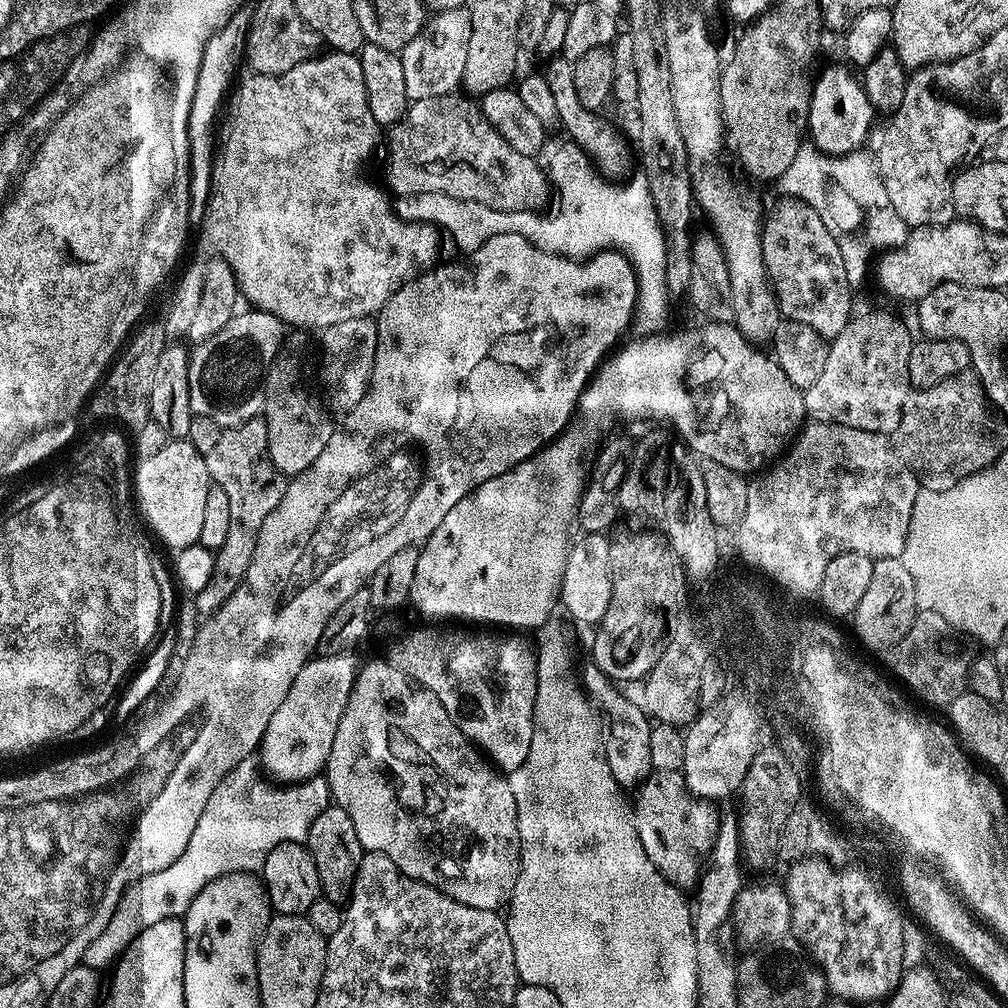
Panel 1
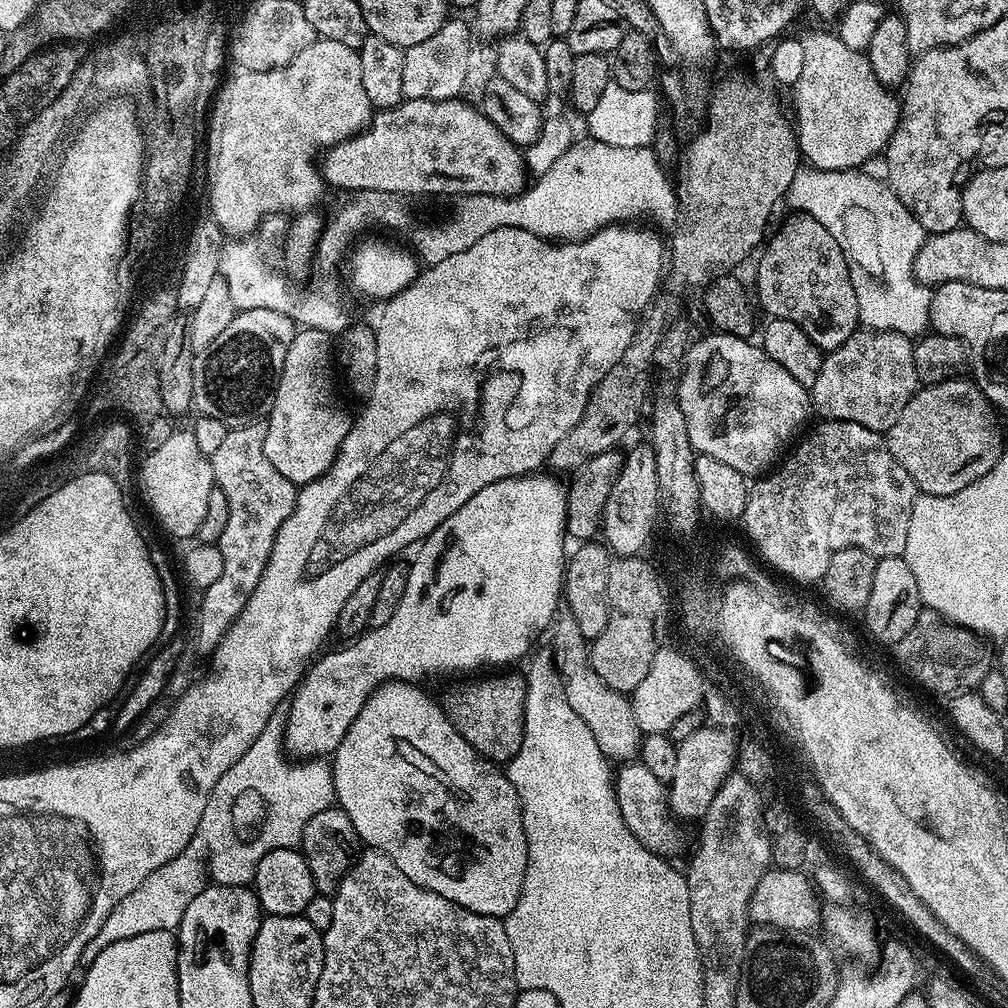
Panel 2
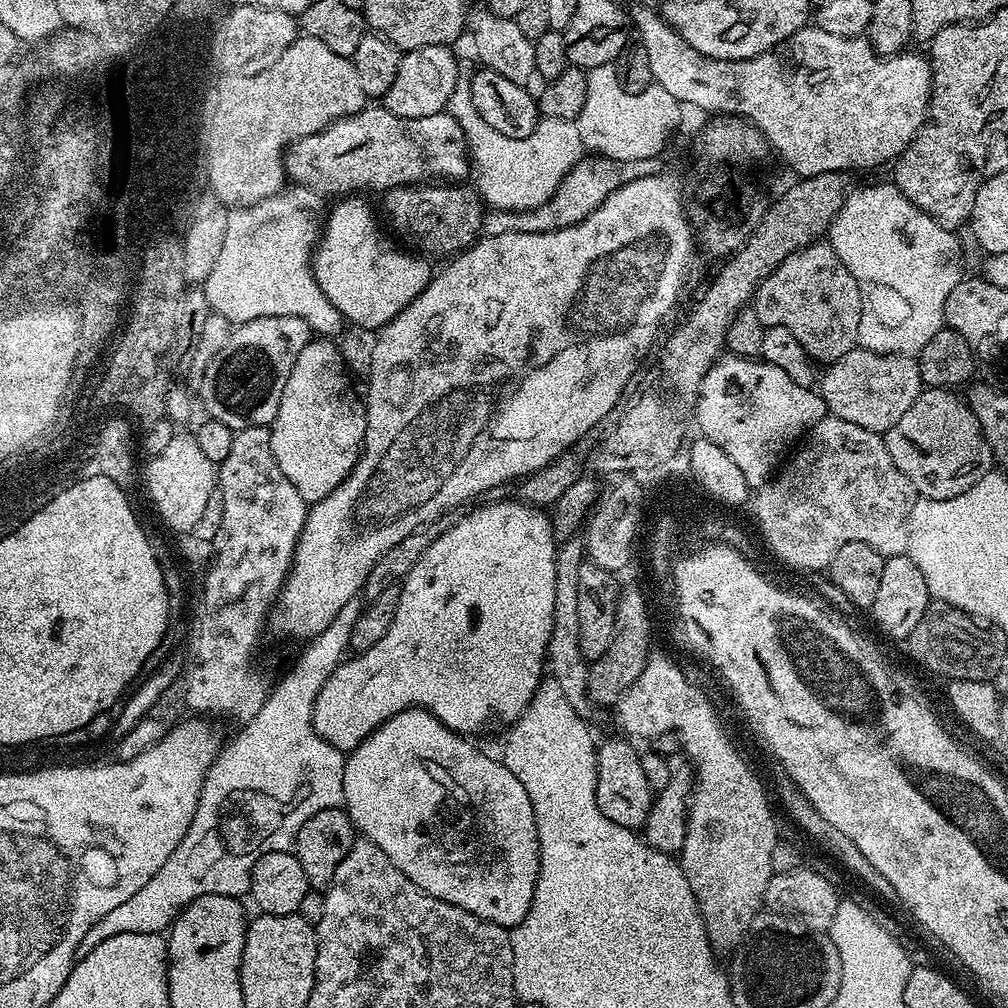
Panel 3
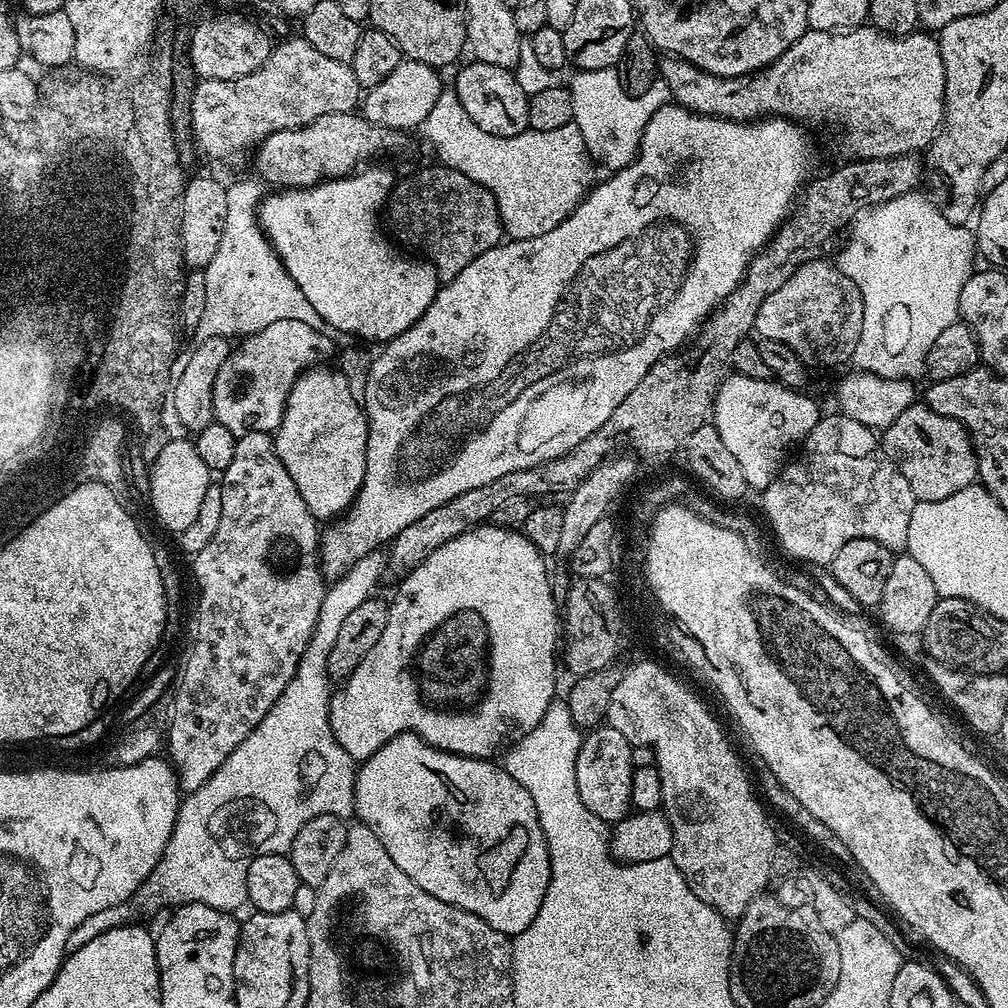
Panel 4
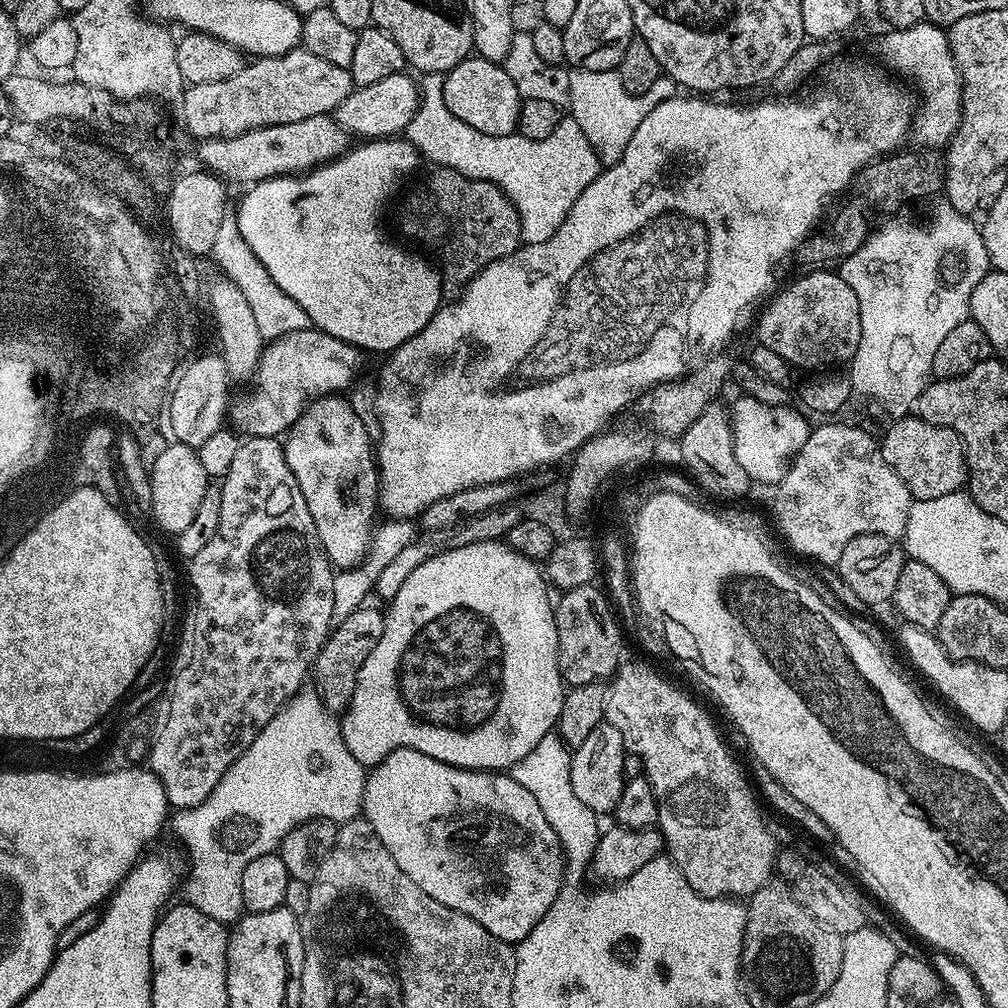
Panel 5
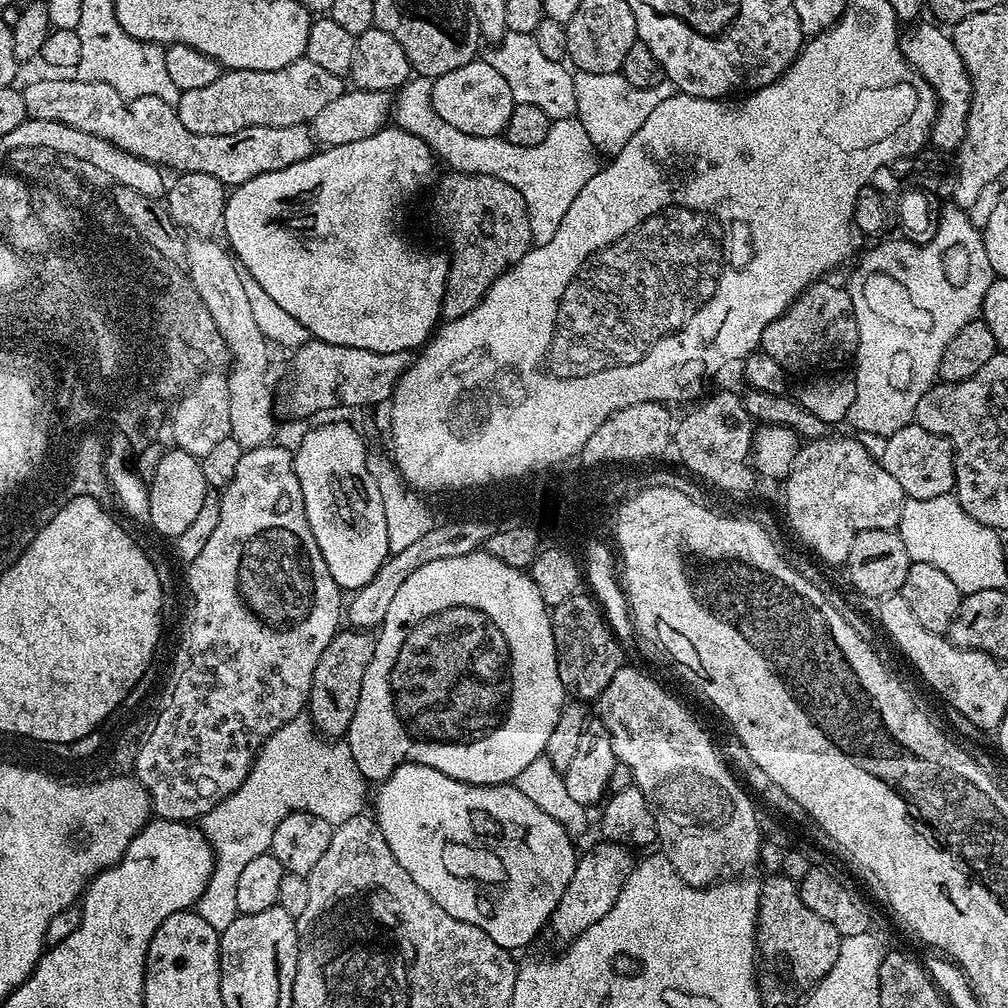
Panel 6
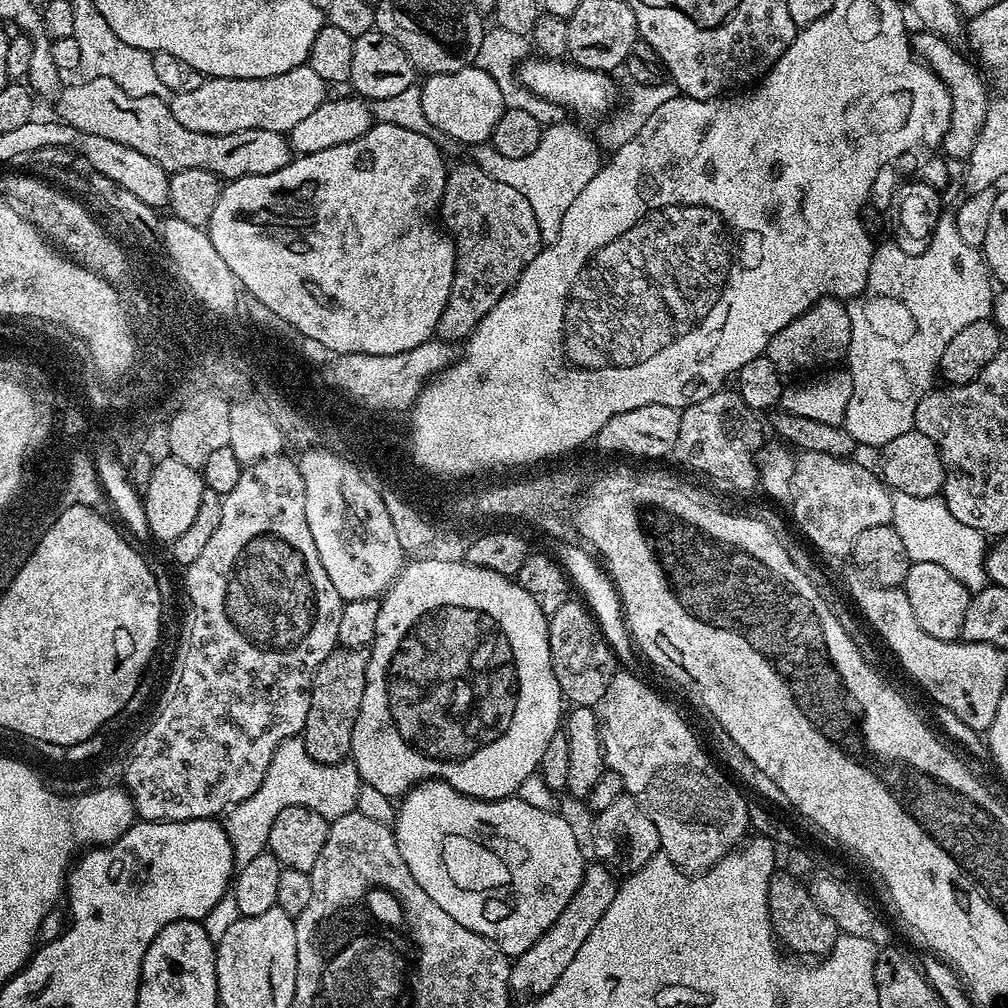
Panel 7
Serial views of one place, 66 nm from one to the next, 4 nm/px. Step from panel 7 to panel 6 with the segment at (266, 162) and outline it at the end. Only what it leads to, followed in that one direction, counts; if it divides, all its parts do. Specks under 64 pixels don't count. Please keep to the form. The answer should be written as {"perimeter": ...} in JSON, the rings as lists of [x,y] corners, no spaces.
{"perimeter":[[[71,79],[36,80],[33,84],[23,85],[29,117],[34,120],[46,118],[50,122],[74,126],[74,130],[86,130],[86,134],[98,134],[98,138],[106,138],[106,142],[114,142],[114,146],[151,164],[173,168],[176,174],[210,174],[210,178],[218,178],[225,186],[235,186],[258,178],[258,174],[286,170],[286,166],[302,162],[314,151],[314,137],[308,124],[250,126],[234,134],[194,134],[182,126],[175,107],[162,102],[162,98],[143,96],[127,100],[114,90],[114,86]]]}

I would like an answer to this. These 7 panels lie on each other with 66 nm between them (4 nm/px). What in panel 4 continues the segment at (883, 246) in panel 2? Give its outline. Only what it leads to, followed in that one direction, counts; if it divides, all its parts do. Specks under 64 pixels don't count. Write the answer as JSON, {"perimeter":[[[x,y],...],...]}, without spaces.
{"perimeter":[[[920,190],[907,192],[898,198],[890,198],[886,202],[873,204],[867,210],[861,211],[860,215],[850,225],[852,233],[849,234],[848,241],[845,242],[844,249],[840,252],[840,260],[838,259],[840,273],[844,276],[850,276],[855,284],[859,284],[862,302],[864,303],[864,309],[862,310],[862,334],[860,335],[858,346],[852,355],[851,363],[853,365],[856,364],[855,367],[859,371],[880,376],[883,379],[911,381],[915,378],[914,376],[921,375],[924,372],[926,354],[930,350],[930,346],[934,346],[934,341],[938,338],[938,334],[942,334],[942,330],[946,330],[946,326],[957,323],[960,314],[958,298],[962,294],[962,286],[966,286],[966,282],[972,276],[974,271],[972,263],[978,260],[975,235],[965,225],[950,222],[944,214],[943,207],[939,203],[935,204],[934,201],[927,200],[922,193],[923,191]]]}

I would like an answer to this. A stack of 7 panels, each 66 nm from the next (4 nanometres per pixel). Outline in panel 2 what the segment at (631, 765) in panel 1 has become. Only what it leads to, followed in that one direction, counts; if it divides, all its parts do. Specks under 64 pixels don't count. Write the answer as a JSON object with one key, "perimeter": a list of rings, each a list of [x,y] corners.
{"perimeter":[[[567,602],[557,604],[552,615],[551,632],[550,655],[570,706],[586,722],[586,726],[590,726],[594,742],[598,742],[605,756],[614,762],[635,761],[640,751],[642,733],[634,718],[631,699],[625,693],[616,692],[610,686],[606,686],[606,682],[598,678],[598,674],[592,668],[590,641],[582,634],[582,626],[578,626],[578,618],[574,618],[574,610],[570,610]]]}

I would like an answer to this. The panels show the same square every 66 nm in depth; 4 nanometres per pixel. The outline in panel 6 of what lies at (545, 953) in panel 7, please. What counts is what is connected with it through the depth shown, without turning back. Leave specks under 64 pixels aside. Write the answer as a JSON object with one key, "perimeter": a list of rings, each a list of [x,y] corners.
{"perimeter":[[[599,842],[589,852],[579,853],[576,865],[574,866],[574,878],[570,878],[570,886],[566,886],[566,894],[558,902],[550,921],[550,932],[560,943],[560,946],[567,946],[573,940],[579,938],[583,932],[590,930],[594,922],[606,918],[618,902],[618,894],[622,894],[622,886],[634,867],[634,855],[631,847],[614,844],[611,842]]]}

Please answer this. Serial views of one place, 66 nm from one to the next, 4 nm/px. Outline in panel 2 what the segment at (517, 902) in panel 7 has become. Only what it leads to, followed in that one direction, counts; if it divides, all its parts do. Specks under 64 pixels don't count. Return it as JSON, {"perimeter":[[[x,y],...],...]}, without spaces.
{"perimeter":[[[389,680],[388,683],[382,684],[372,691],[370,698],[362,706],[358,718],[354,718],[350,730],[346,730],[346,738],[342,738],[342,742],[330,756],[336,804],[348,815],[350,822],[354,822],[357,837],[363,843],[365,840],[368,843],[365,845],[369,849],[386,854],[386,858],[390,858],[390,862],[394,862],[394,866],[398,866],[398,870],[402,870],[402,874],[406,874],[406,878],[410,878],[410,882],[414,882],[434,894],[442,894],[442,898],[471,912],[497,918],[509,916],[520,897],[528,865],[528,847],[520,813],[520,799],[514,786],[508,781],[507,775],[501,769],[499,772],[496,769],[499,767],[493,761],[475,752],[470,746],[470,742],[466,742],[466,738],[462,738],[460,731],[452,725],[447,711],[443,707],[439,708],[420,688],[423,687],[416,682]]]}

